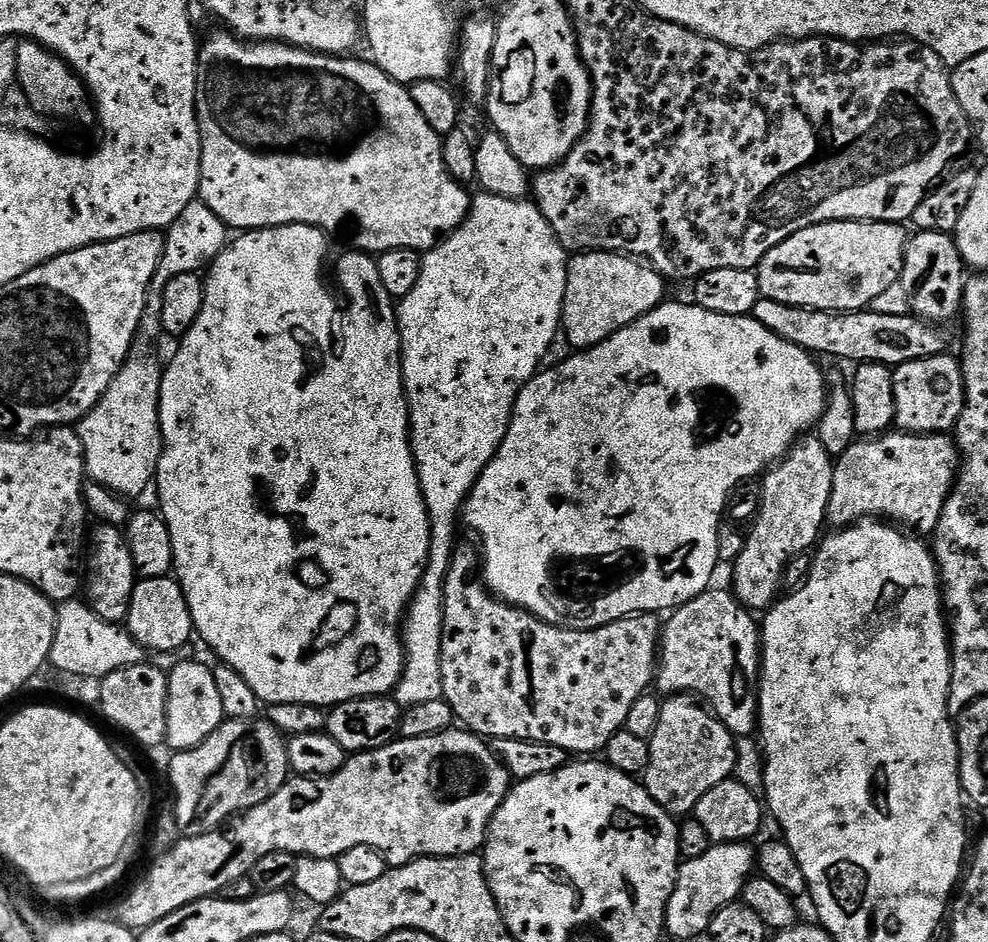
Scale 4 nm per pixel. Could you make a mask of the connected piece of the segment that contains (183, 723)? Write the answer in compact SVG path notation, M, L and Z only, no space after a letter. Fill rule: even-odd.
M193 658L174 666L168 677L168 701L166 702L166 744L172 747L173 753L185 752L210 738L214 730L218 730L226 717L222 710L222 697L218 694L218 686L214 682L214 674L209 665L199 664L199 659Z

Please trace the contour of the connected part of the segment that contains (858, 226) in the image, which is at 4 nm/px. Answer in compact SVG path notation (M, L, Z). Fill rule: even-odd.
M835 220L798 230L798 234L786 238L760 259L755 274L760 280L761 297L823 312L846 313L867 309L878 294L899 281L904 265L904 247L910 239L904 230L898 224L874 224L871 220Z

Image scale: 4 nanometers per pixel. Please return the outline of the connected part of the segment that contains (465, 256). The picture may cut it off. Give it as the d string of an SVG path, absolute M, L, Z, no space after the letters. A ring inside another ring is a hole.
M481 191L472 202L467 218L458 225L453 232L448 233L430 252L423 253L422 274L418 274L418 286L410 290L403 300L399 301L396 309L396 325L400 327L400 358L404 362L404 396L408 399L408 423L410 425L410 439L412 442L412 456L416 459L416 469L420 479L420 489L428 507L428 517L432 523L432 541L428 551L428 564L424 567L424 577L412 595L412 603L402 621L402 639L404 641L404 672L394 689L394 699L401 709L407 710L418 706L418 702L434 702L444 699L442 690L442 618L444 617L444 587L446 574L452 561L452 554L456 540L456 523L462 520L461 509L472 487L478 482L482 470L494 458L498 446L506 438L506 430L512 421L512 408L516 405L518 394L528 384L529 380L541 371L546 354L546 346L554 339L554 334L561 331L564 315L564 299L566 298L566 278L568 277L569 253L558 242L550 222L536 207L535 203L527 199L511 200Z

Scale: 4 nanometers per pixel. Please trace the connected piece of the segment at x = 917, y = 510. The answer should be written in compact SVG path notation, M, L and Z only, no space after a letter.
M892 430L882 436L861 439L851 444L842 455L835 457L827 523L839 530L848 528L851 524L859 524L865 518L879 518L885 522L907 526L916 534L935 533L958 471L959 452L955 439L944 434L915 436L912 432Z

